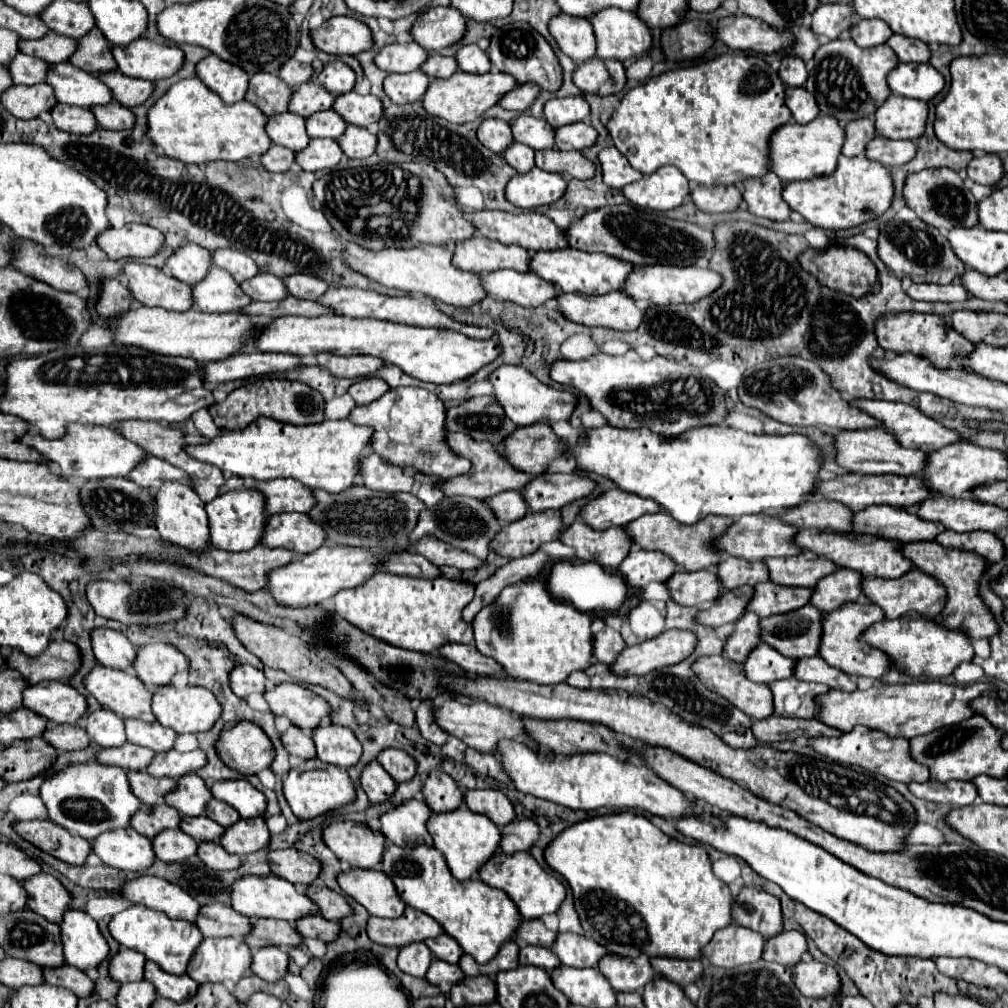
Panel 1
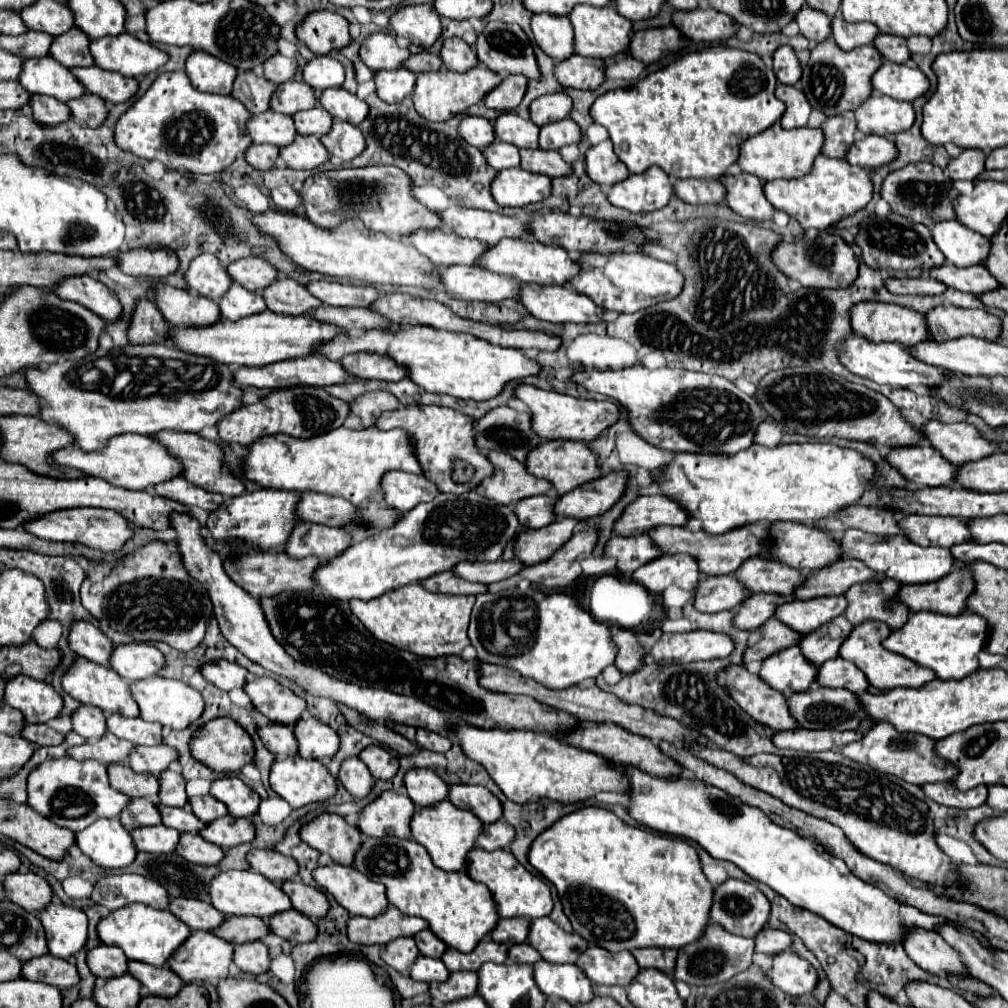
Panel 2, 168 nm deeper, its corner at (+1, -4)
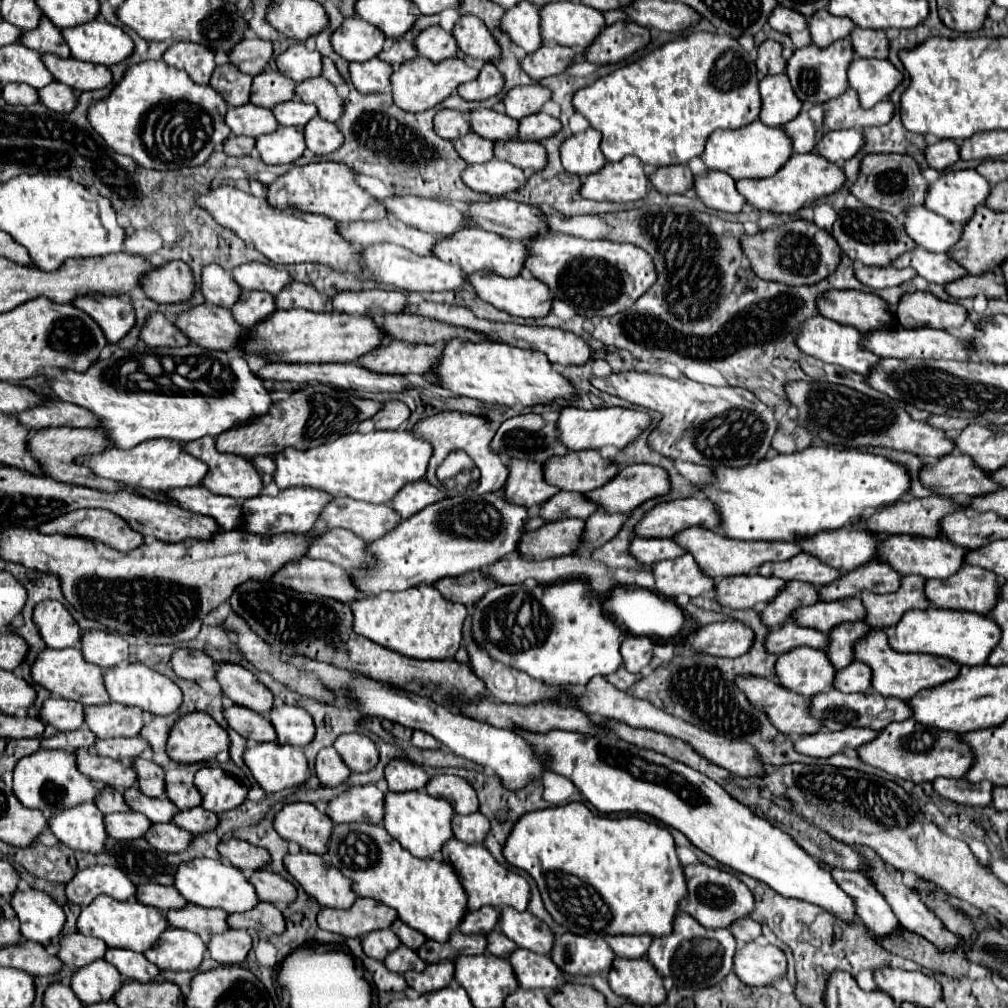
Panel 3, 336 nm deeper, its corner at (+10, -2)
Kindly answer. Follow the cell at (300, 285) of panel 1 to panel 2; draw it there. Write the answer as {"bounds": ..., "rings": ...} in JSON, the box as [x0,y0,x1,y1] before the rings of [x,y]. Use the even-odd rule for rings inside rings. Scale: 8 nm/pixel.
{"bounds":[307,281,377,307],"rings":[[[311,281],[307,289],[321,303],[335,307],[367,307],[371,301],[377,299],[377,291],[373,287],[345,285],[337,281]]]}

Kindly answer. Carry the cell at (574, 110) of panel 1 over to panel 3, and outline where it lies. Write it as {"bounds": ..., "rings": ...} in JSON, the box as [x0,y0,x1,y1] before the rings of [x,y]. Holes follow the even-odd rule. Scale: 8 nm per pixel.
{"bounds":[502,83,550,119],"rings":[[[536,83],[536,85],[520,85],[510,89],[504,95],[502,103],[506,107],[506,115],[510,115],[512,119],[522,119],[526,115],[538,113],[548,99],[550,99],[550,89]]]}

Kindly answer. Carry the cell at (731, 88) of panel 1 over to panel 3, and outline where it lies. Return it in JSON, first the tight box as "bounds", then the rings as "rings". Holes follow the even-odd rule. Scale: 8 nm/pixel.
{"bounds":[572,31,760,167],"rings":[[[690,31],[690,35],[664,43],[660,49],[600,77],[588,87],[574,93],[572,105],[582,113],[594,129],[602,133],[602,153],[608,161],[620,161],[624,155],[636,155],[652,167],[684,165],[692,157],[700,157],[708,135],[716,129],[738,129],[758,119],[760,93],[758,69],[742,45],[726,33]]]}

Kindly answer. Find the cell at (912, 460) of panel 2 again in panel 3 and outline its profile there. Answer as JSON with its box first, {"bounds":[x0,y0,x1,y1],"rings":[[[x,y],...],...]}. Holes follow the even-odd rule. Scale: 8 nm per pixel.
{"bounds":[920,455,998,497],"rings":[[[946,455],[938,461],[926,463],[920,473],[922,483],[938,495],[978,497],[998,491],[990,473],[978,469],[966,455]]]}

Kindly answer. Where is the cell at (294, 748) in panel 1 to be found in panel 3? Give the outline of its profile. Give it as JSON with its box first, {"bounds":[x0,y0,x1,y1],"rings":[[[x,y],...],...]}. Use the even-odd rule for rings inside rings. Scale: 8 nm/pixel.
{"bounds":[224,705,276,743],"rings":[[[242,705],[224,707],[224,717],[226,717],[228,725],[236,733],[240,733],[244,739],[248,739],[250,743],[276,741],[276,733],[274,733],[274,727],[270,725],[270,721],[264,715],[254,713],[252,709],[246,709]]]}

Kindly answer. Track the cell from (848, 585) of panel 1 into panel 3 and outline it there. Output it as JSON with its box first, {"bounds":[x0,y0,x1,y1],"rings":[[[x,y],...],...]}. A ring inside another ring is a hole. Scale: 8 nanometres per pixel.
{"bounds":[862,577,930,629],"rings":[[[904,577],[902,585],[896,593],[888,595],[874,595],[870,591],[862,591],[862,603],[866,605],[866,623],[874,625],[878,629],[894,627],[902,615],[910,609],[928,609],[930,601],[924,595],[924,577]]]}

